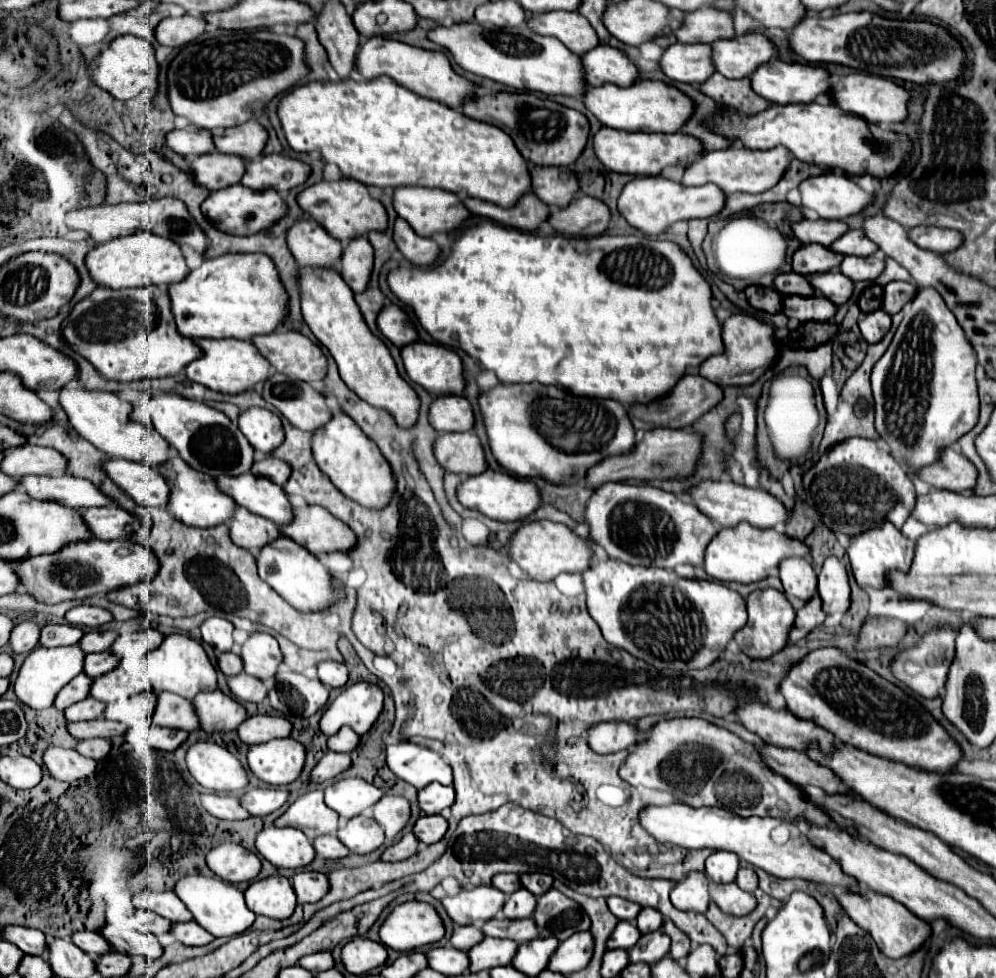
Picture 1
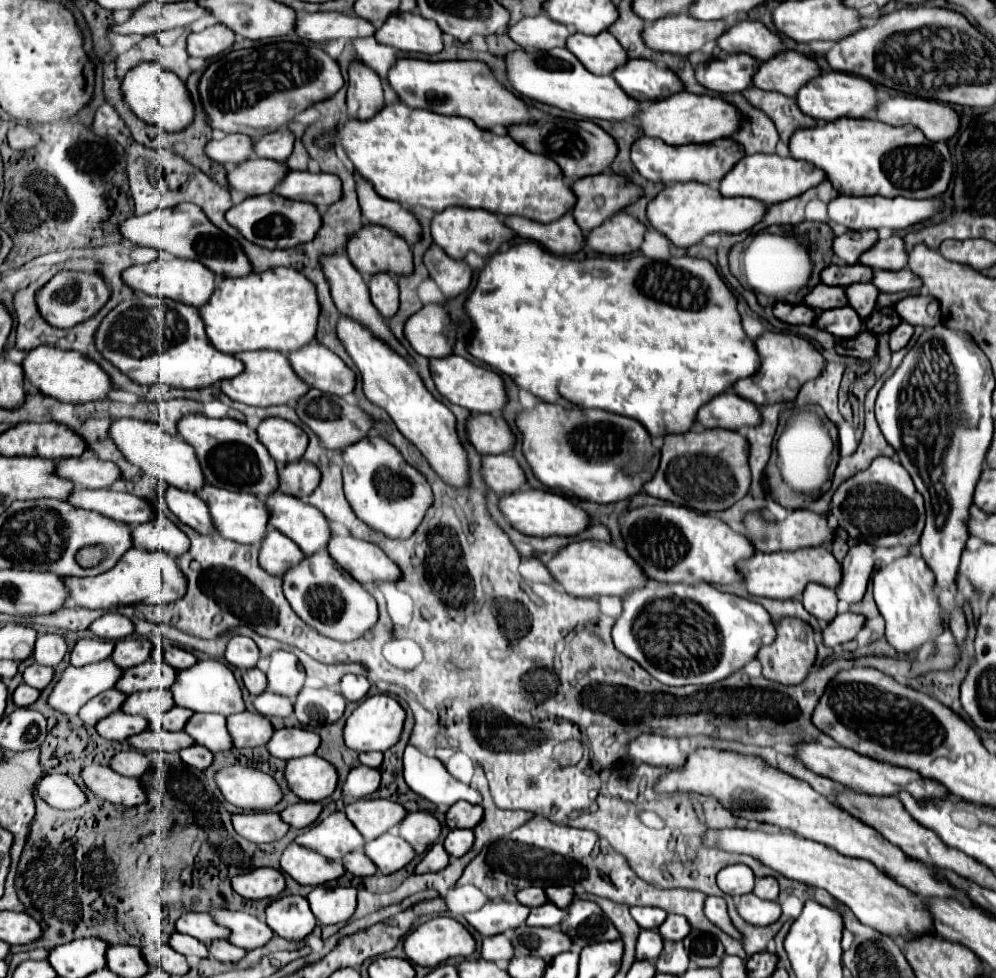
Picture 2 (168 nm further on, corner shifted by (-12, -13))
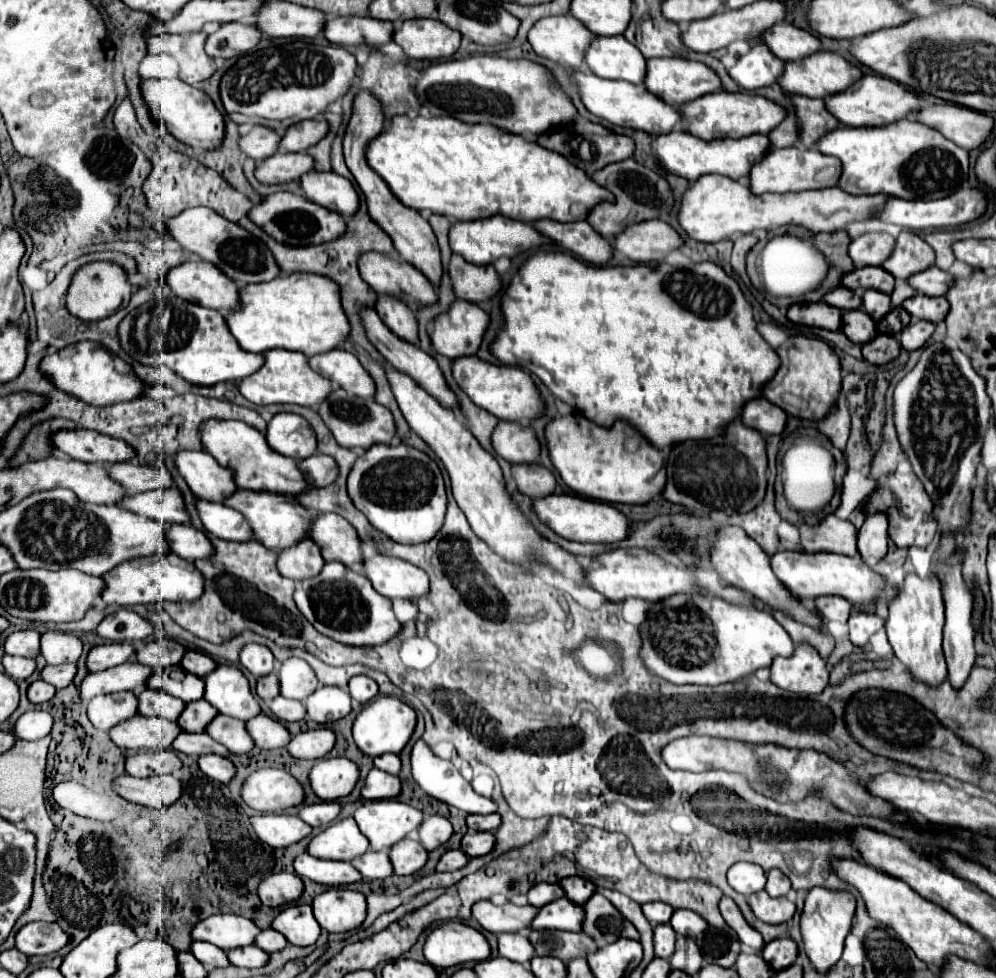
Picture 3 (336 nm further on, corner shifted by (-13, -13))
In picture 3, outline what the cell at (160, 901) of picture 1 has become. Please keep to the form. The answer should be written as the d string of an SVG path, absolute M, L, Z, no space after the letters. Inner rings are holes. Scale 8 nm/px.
M212 915L204 921L200 921L194 931L194 941L208 941L212 945L218 945L220 949L236 949L254 945L256 937L260 933L260 927L256 927L250 919L240 915Z

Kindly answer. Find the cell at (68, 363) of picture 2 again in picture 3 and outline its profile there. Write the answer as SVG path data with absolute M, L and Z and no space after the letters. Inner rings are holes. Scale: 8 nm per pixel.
M80 341L58 353L46 355L40 363L40 371L62 391L90 403L90 405L114 405L130 399L138 399L144 395L146 383L134 373L134 369L120 359L118 355L110 353L102 343L96 341Z

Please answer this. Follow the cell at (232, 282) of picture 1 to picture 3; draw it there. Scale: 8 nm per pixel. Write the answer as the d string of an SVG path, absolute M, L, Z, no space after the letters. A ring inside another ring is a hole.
M292 273L280 275L268 283L244 285L240 289L240 301L242 311L230 313L226 321L240 347L250 353L290 349L314 357L336 349L350 335L350 321L342 307L340 285L324 275Z

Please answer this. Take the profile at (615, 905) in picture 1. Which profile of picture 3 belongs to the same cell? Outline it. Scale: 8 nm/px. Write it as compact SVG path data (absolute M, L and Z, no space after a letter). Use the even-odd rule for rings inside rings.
M656 901L656 903L644 903L642 905L642 911L646 915L646 919L652 923L652 925L660 925L660 923L668 923L674 909L668 905L668 903L662 903L662 901Z

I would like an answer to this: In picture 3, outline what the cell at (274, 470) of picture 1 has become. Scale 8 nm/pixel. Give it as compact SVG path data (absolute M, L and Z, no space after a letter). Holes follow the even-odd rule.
M316 453L316 455L300 461L298 465L312 487L326 487L326 485L334 483L340 473L338 463L330 455L324 455L324 453Z

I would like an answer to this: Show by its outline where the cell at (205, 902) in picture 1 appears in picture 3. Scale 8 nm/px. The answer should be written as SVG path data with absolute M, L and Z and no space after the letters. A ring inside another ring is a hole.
M264 929L262 935L258 935L256 945L262 947L266 953L276 953L276 951L282 951L288 945L288 941L282 937L282 933L274 929Z

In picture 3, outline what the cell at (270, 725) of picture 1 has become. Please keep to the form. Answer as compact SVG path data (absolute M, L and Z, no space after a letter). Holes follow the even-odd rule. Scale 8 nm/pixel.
M312 729L294 735L288 743L288 751L296 759L322 759L330 753L334 743L336 735L332 729Z

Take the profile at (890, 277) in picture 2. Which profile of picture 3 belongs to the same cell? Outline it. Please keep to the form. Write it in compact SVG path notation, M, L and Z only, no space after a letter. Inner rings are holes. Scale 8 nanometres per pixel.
M928 267L926 271L920 271L916 275L912 275L908 279L908 283L922 295L930 295L930 297L938 297L938 295L946 295L948 289L954 283L954 275L950 275L948 271L934 267Z

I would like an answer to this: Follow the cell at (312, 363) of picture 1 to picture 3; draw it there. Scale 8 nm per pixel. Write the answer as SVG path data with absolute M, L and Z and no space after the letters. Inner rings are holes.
M332 349L328 353L314 355L310 357L310 367L326 379L334 377L334 385L346 389L350 395L374 397L376 393L374 379L362 367L358 357L350 351Z

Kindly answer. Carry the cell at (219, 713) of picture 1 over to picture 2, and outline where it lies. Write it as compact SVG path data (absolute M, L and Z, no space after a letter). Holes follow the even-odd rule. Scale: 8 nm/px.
M233 713L227 717L227 731L231 735L233 747L257 747L269 741L273 727L267 717L259 713Z

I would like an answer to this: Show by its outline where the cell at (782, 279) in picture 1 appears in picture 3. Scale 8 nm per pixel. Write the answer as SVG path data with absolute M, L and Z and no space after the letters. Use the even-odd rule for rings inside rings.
M836 287L834 291L826 293L824 297L826 303L844 309L844 311L852 311L852 309L860 309L862 307L862 293L860 291L850 291L846 287Z

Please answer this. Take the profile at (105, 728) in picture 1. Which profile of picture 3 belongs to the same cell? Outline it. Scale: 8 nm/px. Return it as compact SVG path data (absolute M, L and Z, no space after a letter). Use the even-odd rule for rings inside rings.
M182 733L178 735L178 739L172 743L172 749L180 751L180 753L186 753L186 755L194 755L194 757L202 757L202 755L208 755L208 753L216 753L220 757L230 757L232 753L216 743L208 733Z

